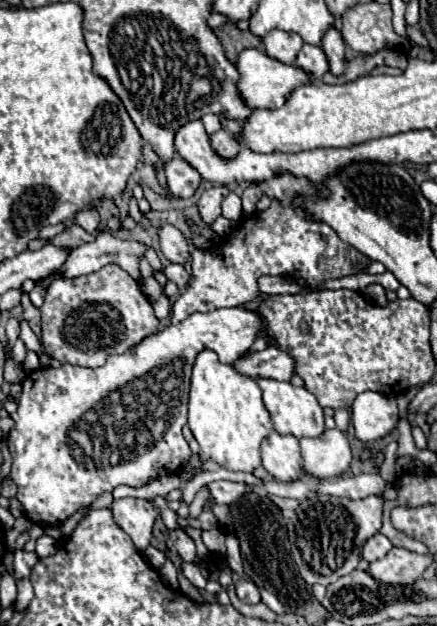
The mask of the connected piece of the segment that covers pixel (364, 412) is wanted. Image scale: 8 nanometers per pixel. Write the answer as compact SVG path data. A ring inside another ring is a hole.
M363 391L351 405L351 423L355 437L363 443L377 441L389 435L399 421L399 409L395 397L387 397L375 391Z

